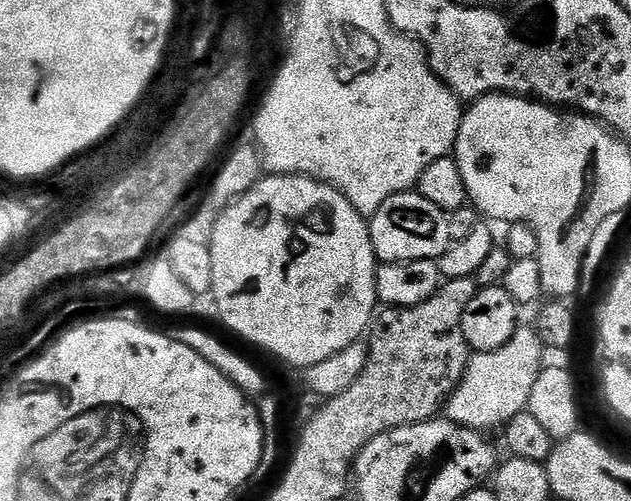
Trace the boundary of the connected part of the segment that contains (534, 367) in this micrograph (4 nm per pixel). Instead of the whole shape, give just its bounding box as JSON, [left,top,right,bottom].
[444,327,544,431]

